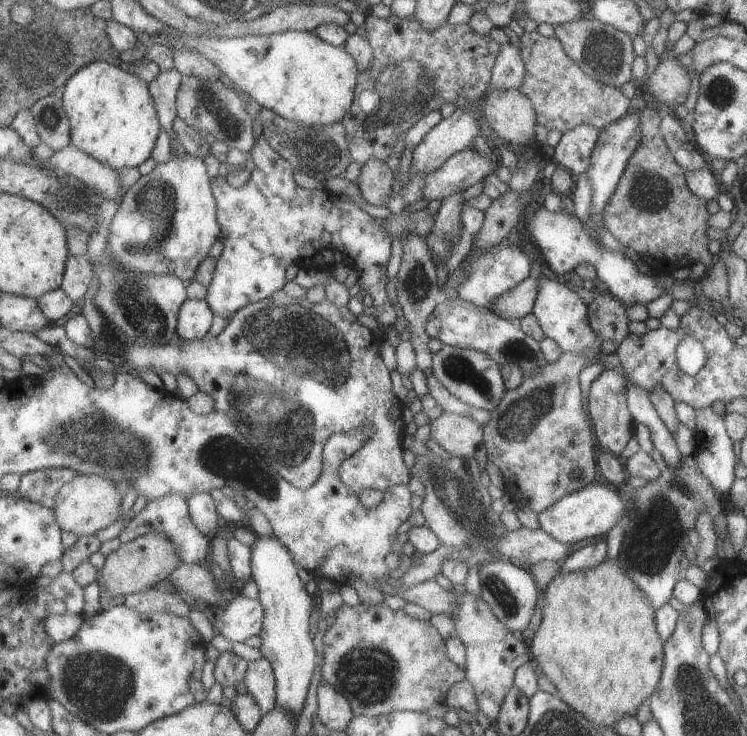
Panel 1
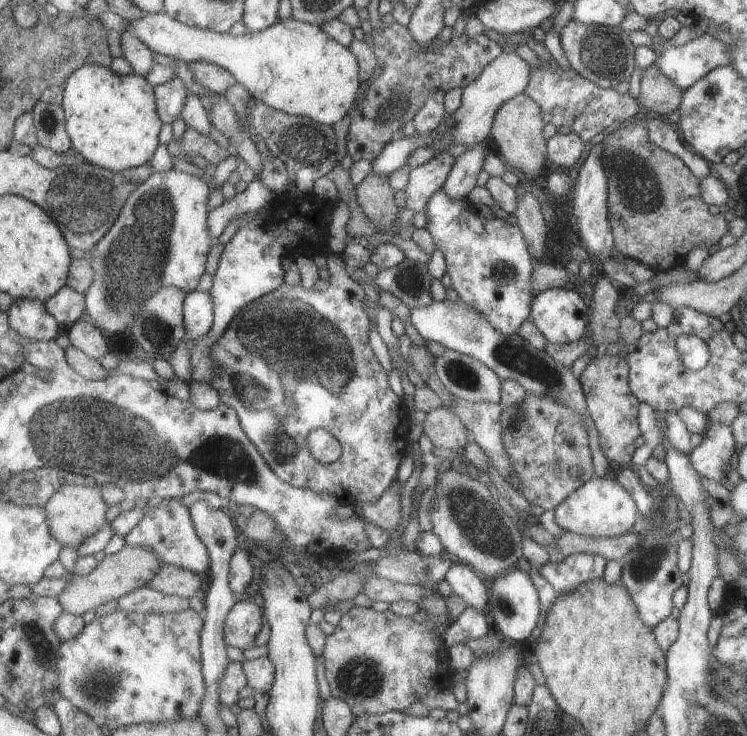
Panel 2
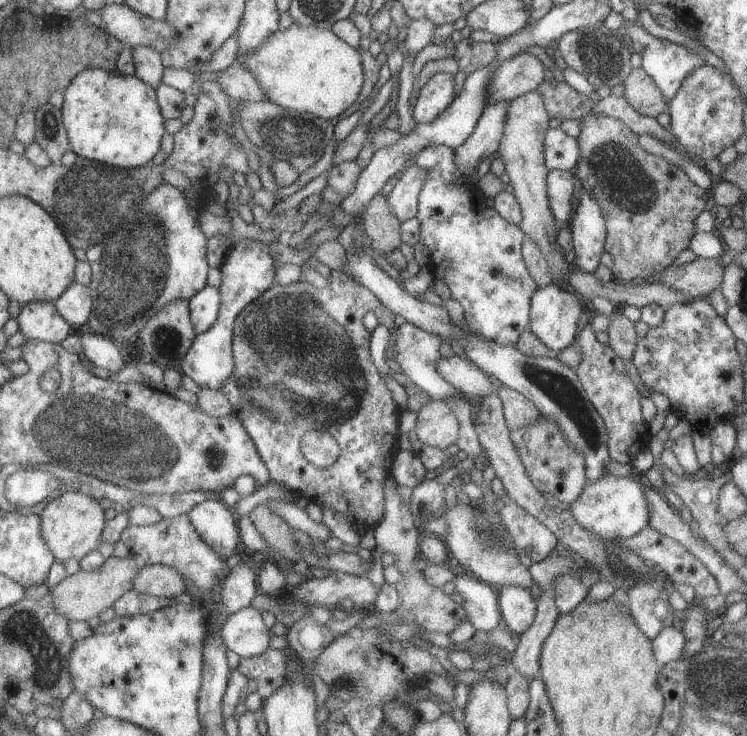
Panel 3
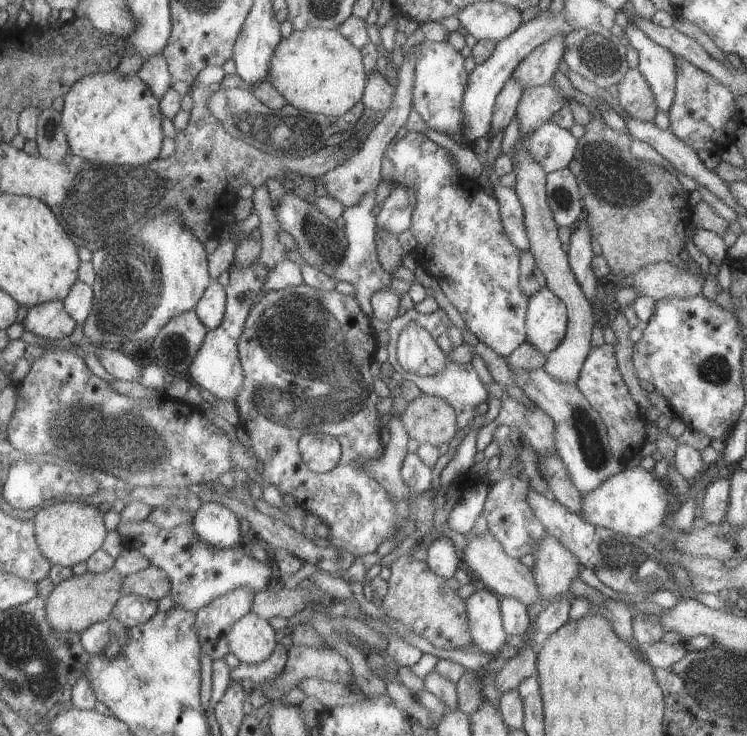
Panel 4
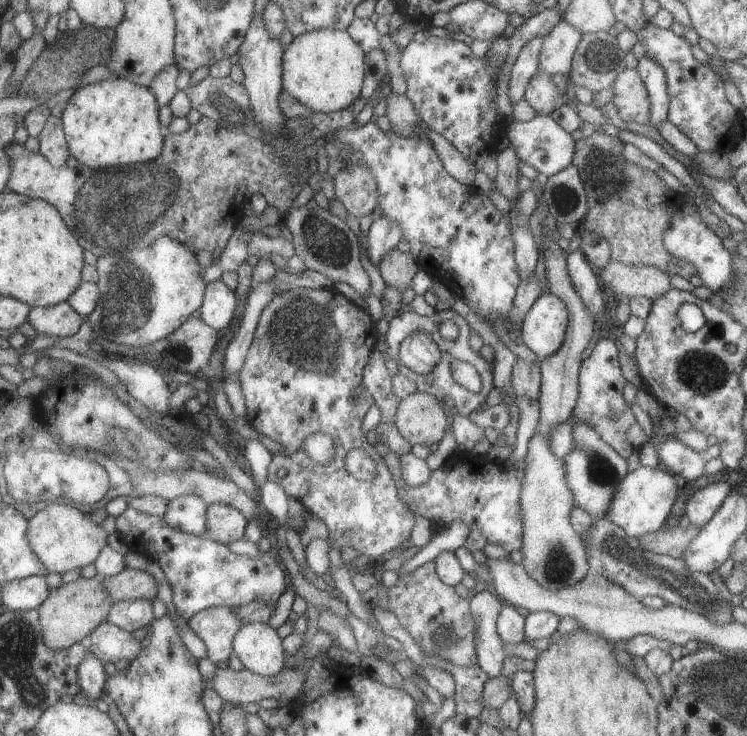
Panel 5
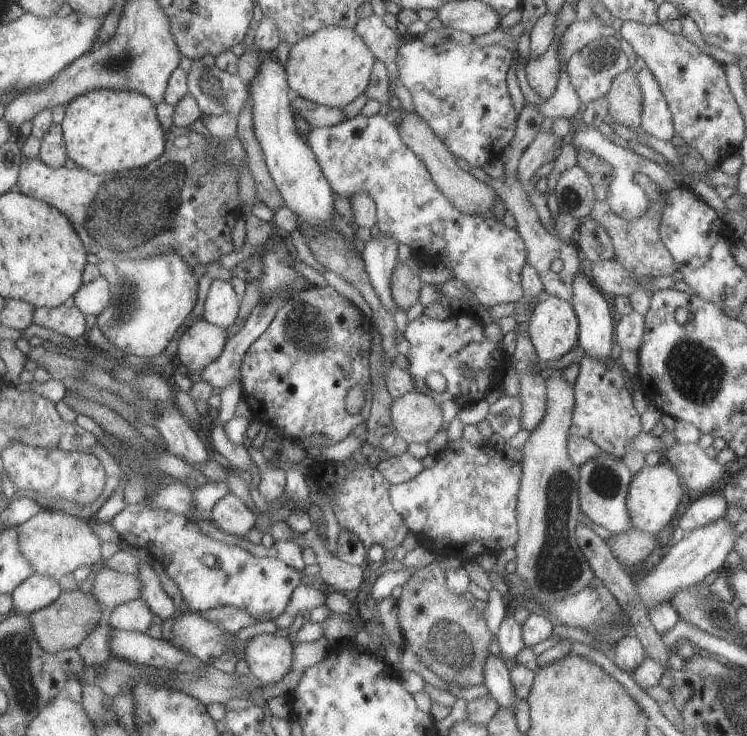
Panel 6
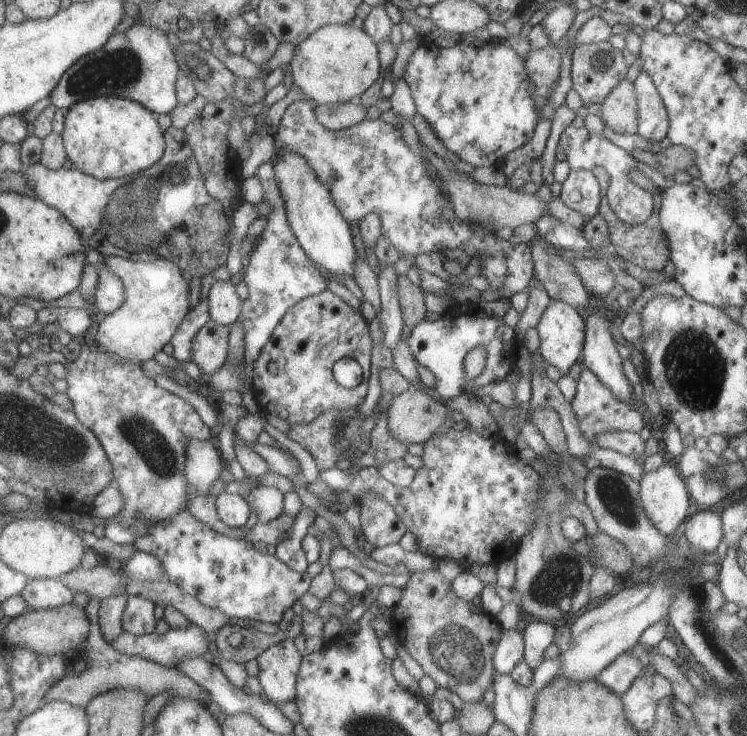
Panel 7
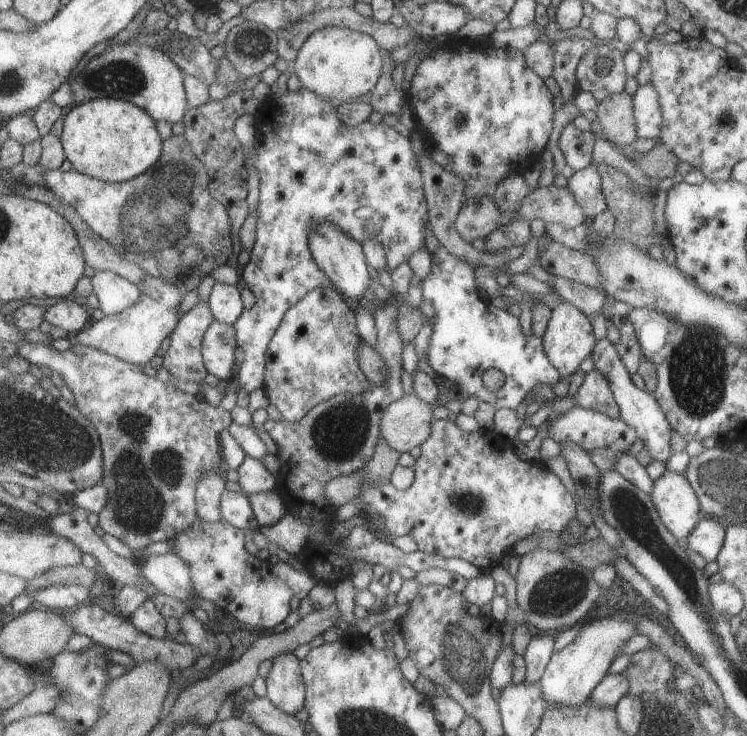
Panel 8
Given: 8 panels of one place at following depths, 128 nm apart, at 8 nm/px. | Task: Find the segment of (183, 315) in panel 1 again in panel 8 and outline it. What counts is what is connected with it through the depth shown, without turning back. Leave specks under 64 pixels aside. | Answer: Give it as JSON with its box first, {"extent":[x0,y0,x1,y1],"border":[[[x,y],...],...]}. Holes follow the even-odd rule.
{"extent":[209,282,245,325],"border":[[[216,282],[209,296],[214,317],[217,321],[234,325],[245,312],[241,290],[234,284]]]}

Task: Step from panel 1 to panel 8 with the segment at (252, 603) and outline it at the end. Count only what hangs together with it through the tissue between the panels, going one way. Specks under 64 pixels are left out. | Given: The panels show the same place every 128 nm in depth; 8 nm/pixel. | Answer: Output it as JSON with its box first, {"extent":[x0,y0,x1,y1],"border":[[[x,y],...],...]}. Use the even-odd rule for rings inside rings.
{"extent":[265,653,306,715],"border":[[[283,653],[272,661],[271,672],[265,679],[266,696],[275,706],[294,715],[306,703],[301,660],[293,653]]]}

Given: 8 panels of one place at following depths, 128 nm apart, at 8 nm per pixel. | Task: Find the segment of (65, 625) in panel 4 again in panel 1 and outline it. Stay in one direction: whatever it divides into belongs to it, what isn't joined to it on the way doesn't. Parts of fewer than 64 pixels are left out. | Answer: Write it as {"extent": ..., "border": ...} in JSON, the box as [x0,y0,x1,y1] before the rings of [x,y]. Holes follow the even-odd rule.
{"extent":[101,532,185,594],"border":[[[150,532],[134,541],[122,543],[117,552],[105,558],[101,578],[112,593],[133,594],[151,589],[157,582],[169,579],[185,563],[179,556],[176,544],[162,532]]]}

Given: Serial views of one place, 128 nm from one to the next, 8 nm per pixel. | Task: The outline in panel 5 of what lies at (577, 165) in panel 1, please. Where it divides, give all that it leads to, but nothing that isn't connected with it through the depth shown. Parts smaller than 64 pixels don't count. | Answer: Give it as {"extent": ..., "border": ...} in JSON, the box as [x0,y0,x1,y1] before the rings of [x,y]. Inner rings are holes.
{"extent":[504,115,574,178],"border":[[[533,115],[531,120],[528,121],[512,121],[504,132],[518,158],[534,168],[542,178],[555,174],[562,168],[571,165],[574,153],[573,138],[549,115]]]}

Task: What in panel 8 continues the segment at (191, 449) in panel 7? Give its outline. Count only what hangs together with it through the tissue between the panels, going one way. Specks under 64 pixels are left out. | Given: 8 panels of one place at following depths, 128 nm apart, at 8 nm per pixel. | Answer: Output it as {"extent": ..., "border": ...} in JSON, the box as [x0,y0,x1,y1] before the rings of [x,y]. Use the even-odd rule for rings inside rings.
{"extent":[197,471,227,523],"border":[[[209,471],[202,476],[201,481],[197,481],[198,516],[203,520],[214,523],[223,519],[220,506],[227,488],[225,481],[223,474],[218,471]]]}

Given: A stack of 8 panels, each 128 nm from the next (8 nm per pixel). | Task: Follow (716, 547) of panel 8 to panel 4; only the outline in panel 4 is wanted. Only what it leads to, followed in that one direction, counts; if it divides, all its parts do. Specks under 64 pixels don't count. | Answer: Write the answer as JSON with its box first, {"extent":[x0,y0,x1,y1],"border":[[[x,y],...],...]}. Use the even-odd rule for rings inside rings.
{"extent":[702,478,730,523],"border":[[[718,478],[705,488],[702,499],[702,518],[708,523],[721,523],[726,518],[730,480]]]}

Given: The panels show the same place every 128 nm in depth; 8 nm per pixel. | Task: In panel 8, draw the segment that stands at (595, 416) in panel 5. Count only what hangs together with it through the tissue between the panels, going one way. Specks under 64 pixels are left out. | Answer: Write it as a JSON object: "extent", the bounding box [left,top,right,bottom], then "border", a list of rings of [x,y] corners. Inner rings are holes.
{"extent":[571,369,619,419],"border":[[[595,369],[584,374],[583,381],[571,396],[575,407],[589,409],[612,419],[619,419],[619,409],[612,397],[607,380]]]}

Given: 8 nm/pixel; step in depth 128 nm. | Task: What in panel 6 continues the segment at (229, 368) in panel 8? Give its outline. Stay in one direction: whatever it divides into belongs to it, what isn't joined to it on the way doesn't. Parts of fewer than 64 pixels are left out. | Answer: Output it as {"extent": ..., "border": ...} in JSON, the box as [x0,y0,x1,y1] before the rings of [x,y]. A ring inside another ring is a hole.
{"extent":[175,318,226,373],"border":[[[204,318],[191,325],[178,342],[175,359],[186,373],[204,371],[214,363],[225,350],[226,328],[214,325]]]}

